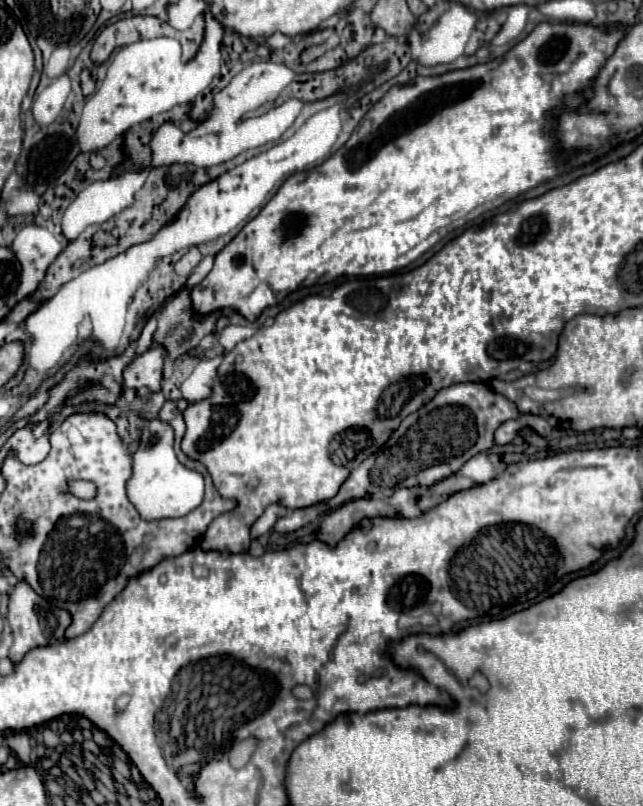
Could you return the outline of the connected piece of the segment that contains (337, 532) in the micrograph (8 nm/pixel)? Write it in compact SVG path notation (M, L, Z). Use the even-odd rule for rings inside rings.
M356 499L350 503L344 503L342 507L328 513L322 521L322 529L318 533L318 539L328 543L330 547L338 545L338 541L360 521L370 517L396 517L398 513L390 509L382 501L372 499Z

